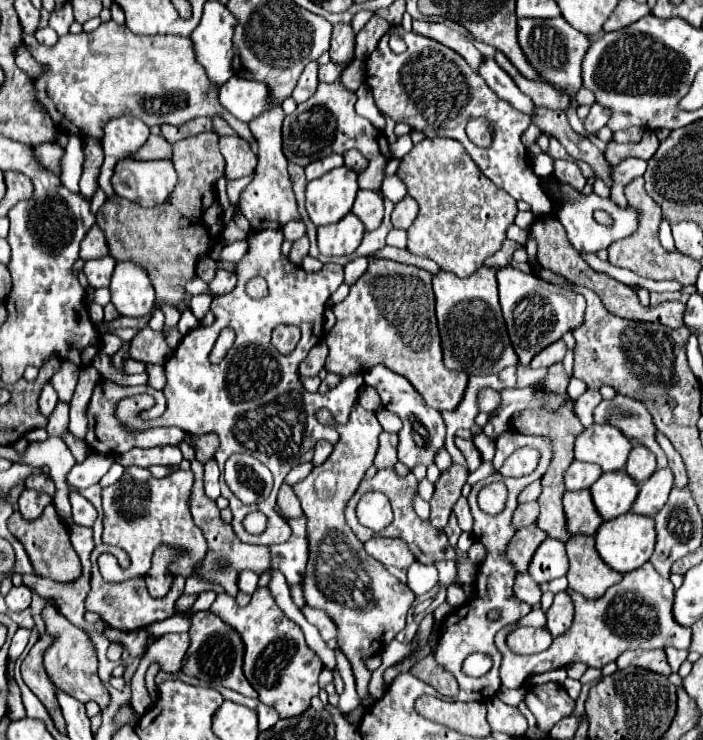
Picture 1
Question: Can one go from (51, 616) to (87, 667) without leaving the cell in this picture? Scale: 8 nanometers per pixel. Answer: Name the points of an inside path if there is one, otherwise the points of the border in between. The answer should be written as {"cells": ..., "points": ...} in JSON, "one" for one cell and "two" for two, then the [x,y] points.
{"cells":"one","points":[[86,666]]}

